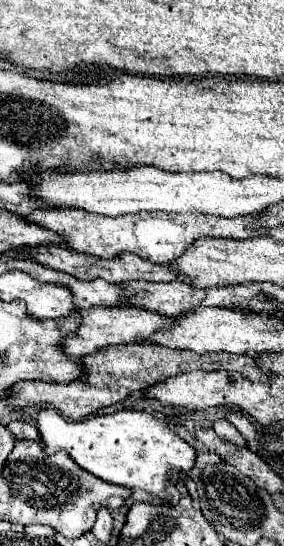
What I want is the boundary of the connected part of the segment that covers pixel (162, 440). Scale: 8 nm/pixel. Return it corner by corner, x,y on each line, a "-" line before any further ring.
46,408
38,414
36,428
40,430
48,454
66,450
78,466
94,476
126,488
140,488
160,498
166,496
168,472
190,472
196,462
196,450
168,428
162,412
148,414
138,410
122,410
92,416
80,422
68,422
60,412

